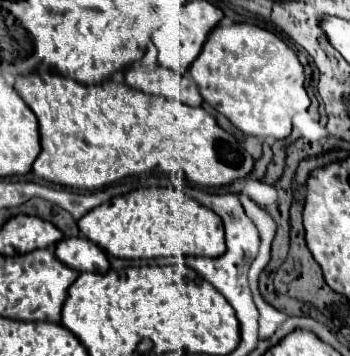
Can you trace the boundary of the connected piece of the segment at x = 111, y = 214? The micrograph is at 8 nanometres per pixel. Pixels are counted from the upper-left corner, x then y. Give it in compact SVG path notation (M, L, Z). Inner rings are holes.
M142 187L118 195L80 217L78 227L112 257L150 259L168 255L220 257L226 251L222 219L174 187Z

